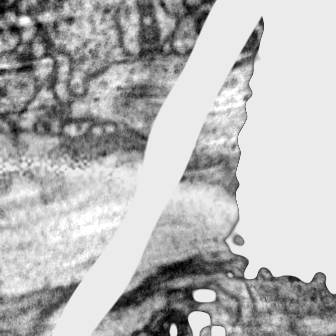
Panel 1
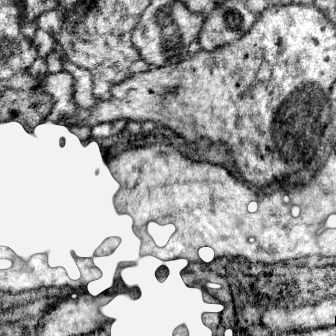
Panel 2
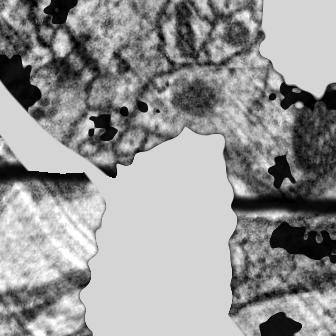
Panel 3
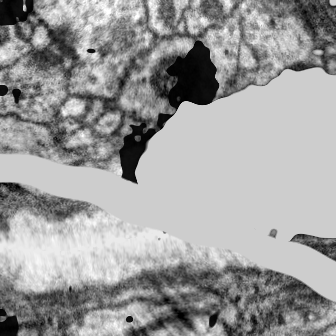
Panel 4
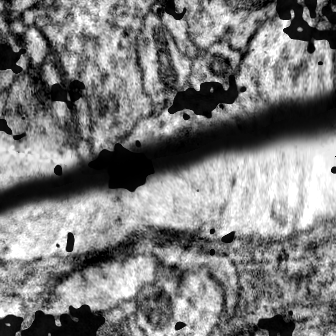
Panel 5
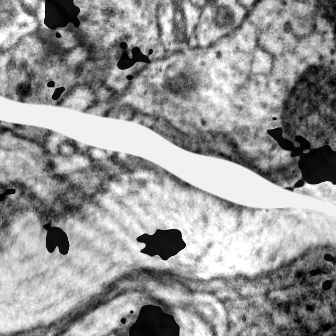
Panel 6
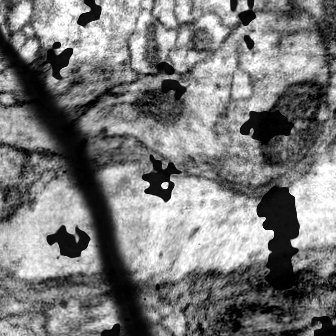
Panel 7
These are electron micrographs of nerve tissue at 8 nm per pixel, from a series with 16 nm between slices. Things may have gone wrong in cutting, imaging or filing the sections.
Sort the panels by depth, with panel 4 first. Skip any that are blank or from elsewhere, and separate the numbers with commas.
4, 7, 3, 6, 5, 1, 2

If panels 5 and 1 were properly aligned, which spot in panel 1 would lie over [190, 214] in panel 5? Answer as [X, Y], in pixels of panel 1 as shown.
[188, 246]

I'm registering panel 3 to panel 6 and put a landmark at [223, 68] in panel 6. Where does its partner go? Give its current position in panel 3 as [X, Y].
[238, 84]

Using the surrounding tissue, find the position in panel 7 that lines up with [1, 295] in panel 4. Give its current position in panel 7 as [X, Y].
[2, 281]

